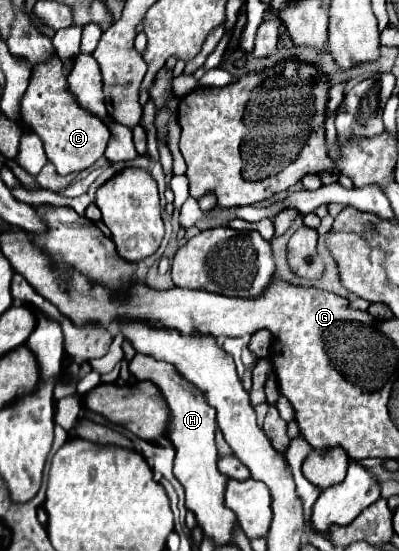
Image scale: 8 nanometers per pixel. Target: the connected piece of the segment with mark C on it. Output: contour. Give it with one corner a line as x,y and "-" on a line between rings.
59,57
41,67
35,67
25,97
21,99
21,125
41,137
47,159
55,165
59,175
89,169
97,159
103,157
109,141
107,125
101,119
87,115
87,111
81,111
81,107
77,107
77,101
69,97
67,75
71,67
73,63
63,67

